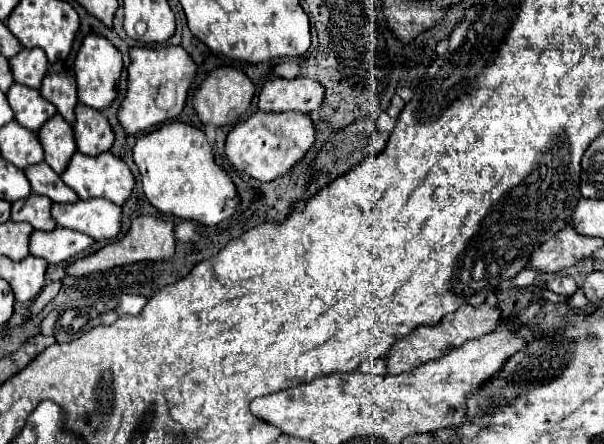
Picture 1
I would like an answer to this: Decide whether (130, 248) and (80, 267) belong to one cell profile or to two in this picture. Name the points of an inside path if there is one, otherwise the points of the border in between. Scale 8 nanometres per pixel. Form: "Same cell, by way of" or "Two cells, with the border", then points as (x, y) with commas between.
Same cell, by way of (106, 256)

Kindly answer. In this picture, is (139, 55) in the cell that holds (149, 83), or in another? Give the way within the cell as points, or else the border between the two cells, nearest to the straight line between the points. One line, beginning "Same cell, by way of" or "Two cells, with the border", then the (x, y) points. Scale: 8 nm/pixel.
Same cell, by way of (147, 70)

